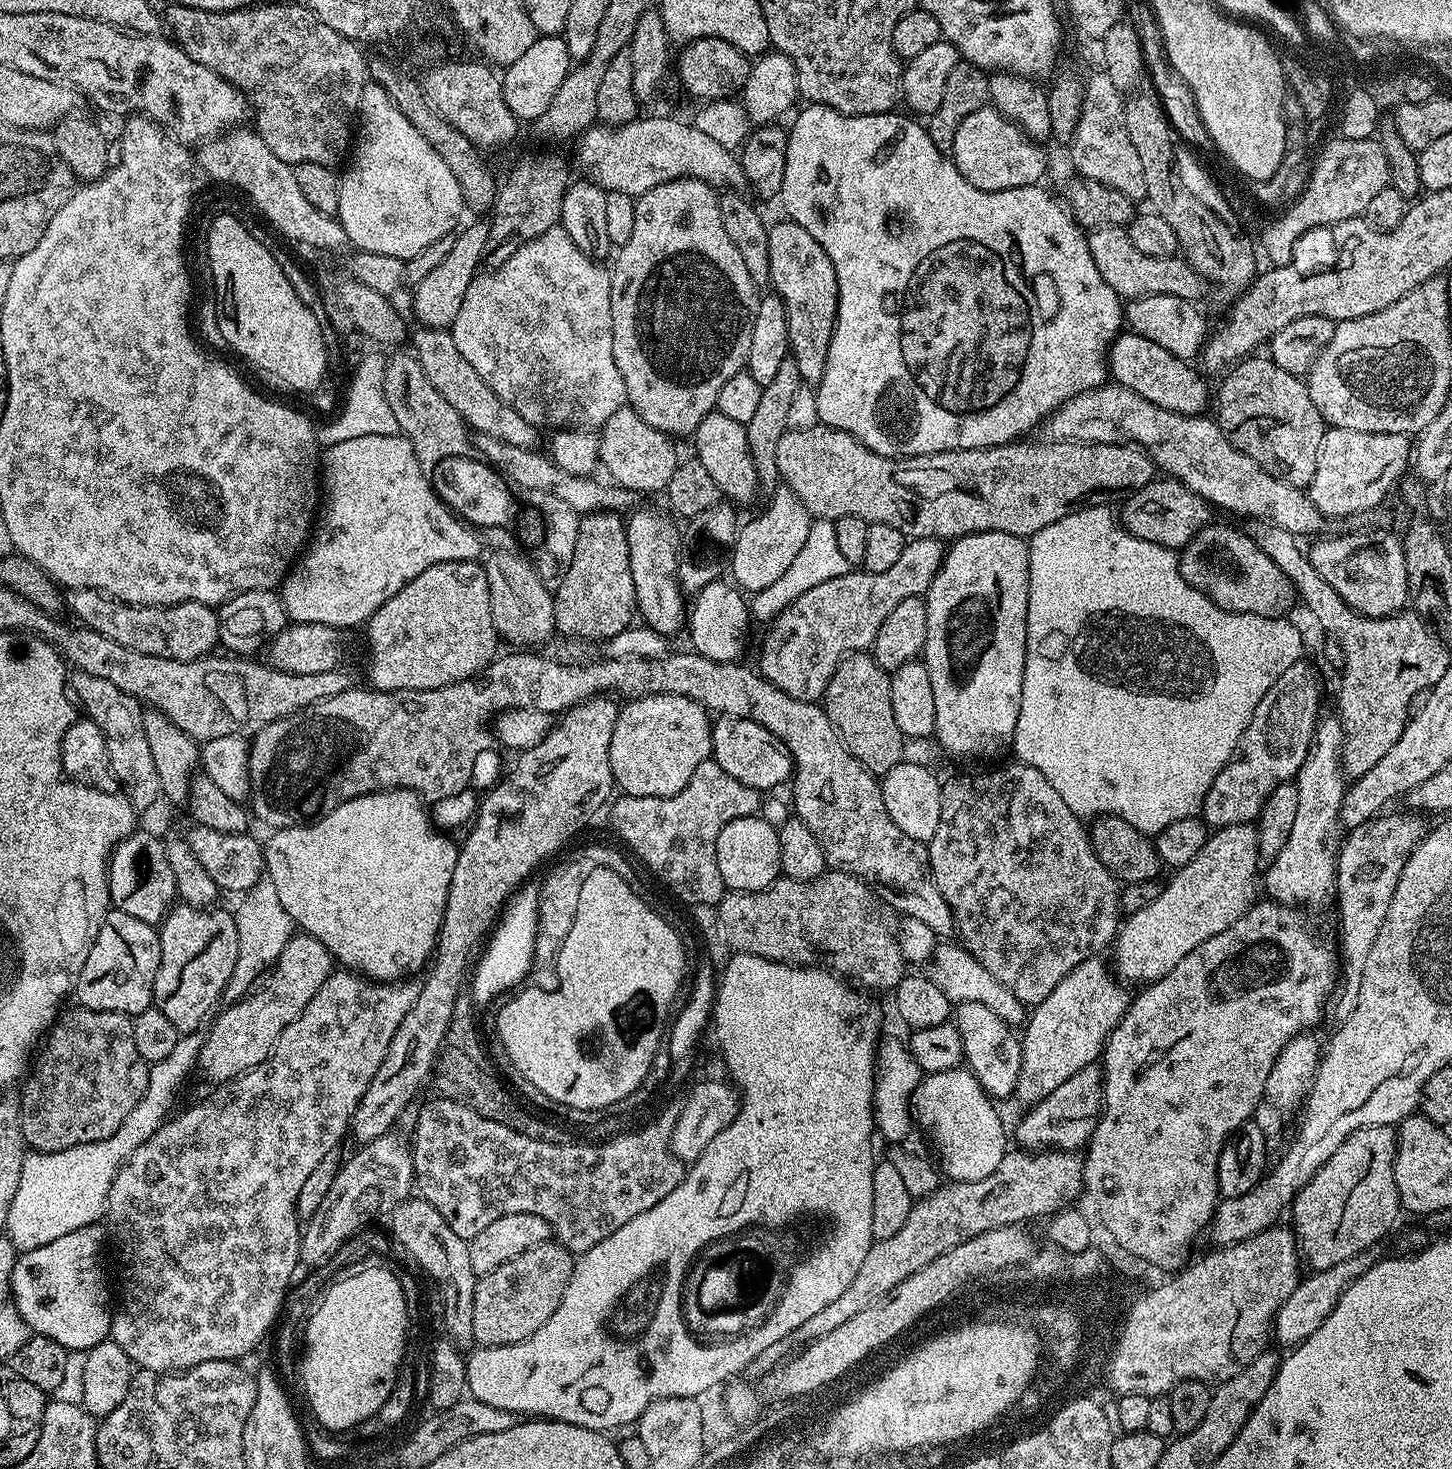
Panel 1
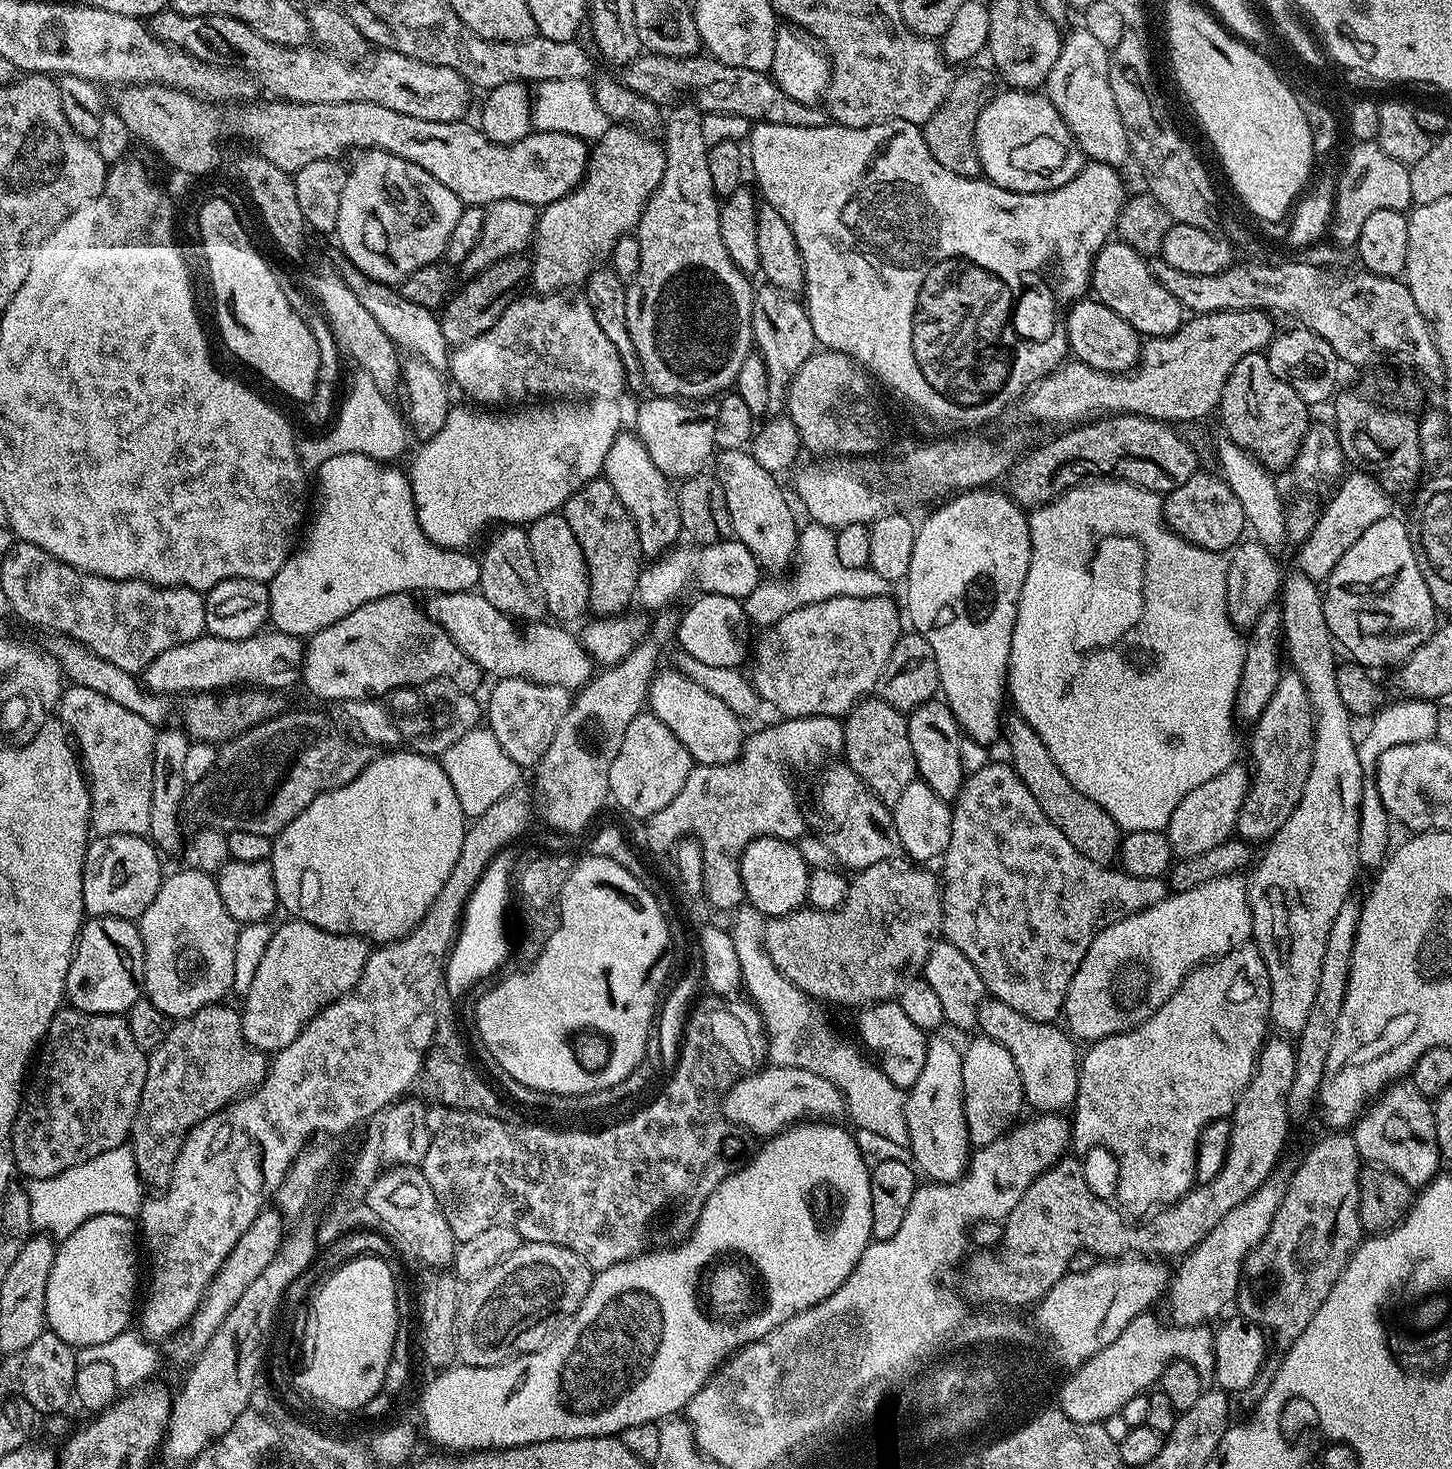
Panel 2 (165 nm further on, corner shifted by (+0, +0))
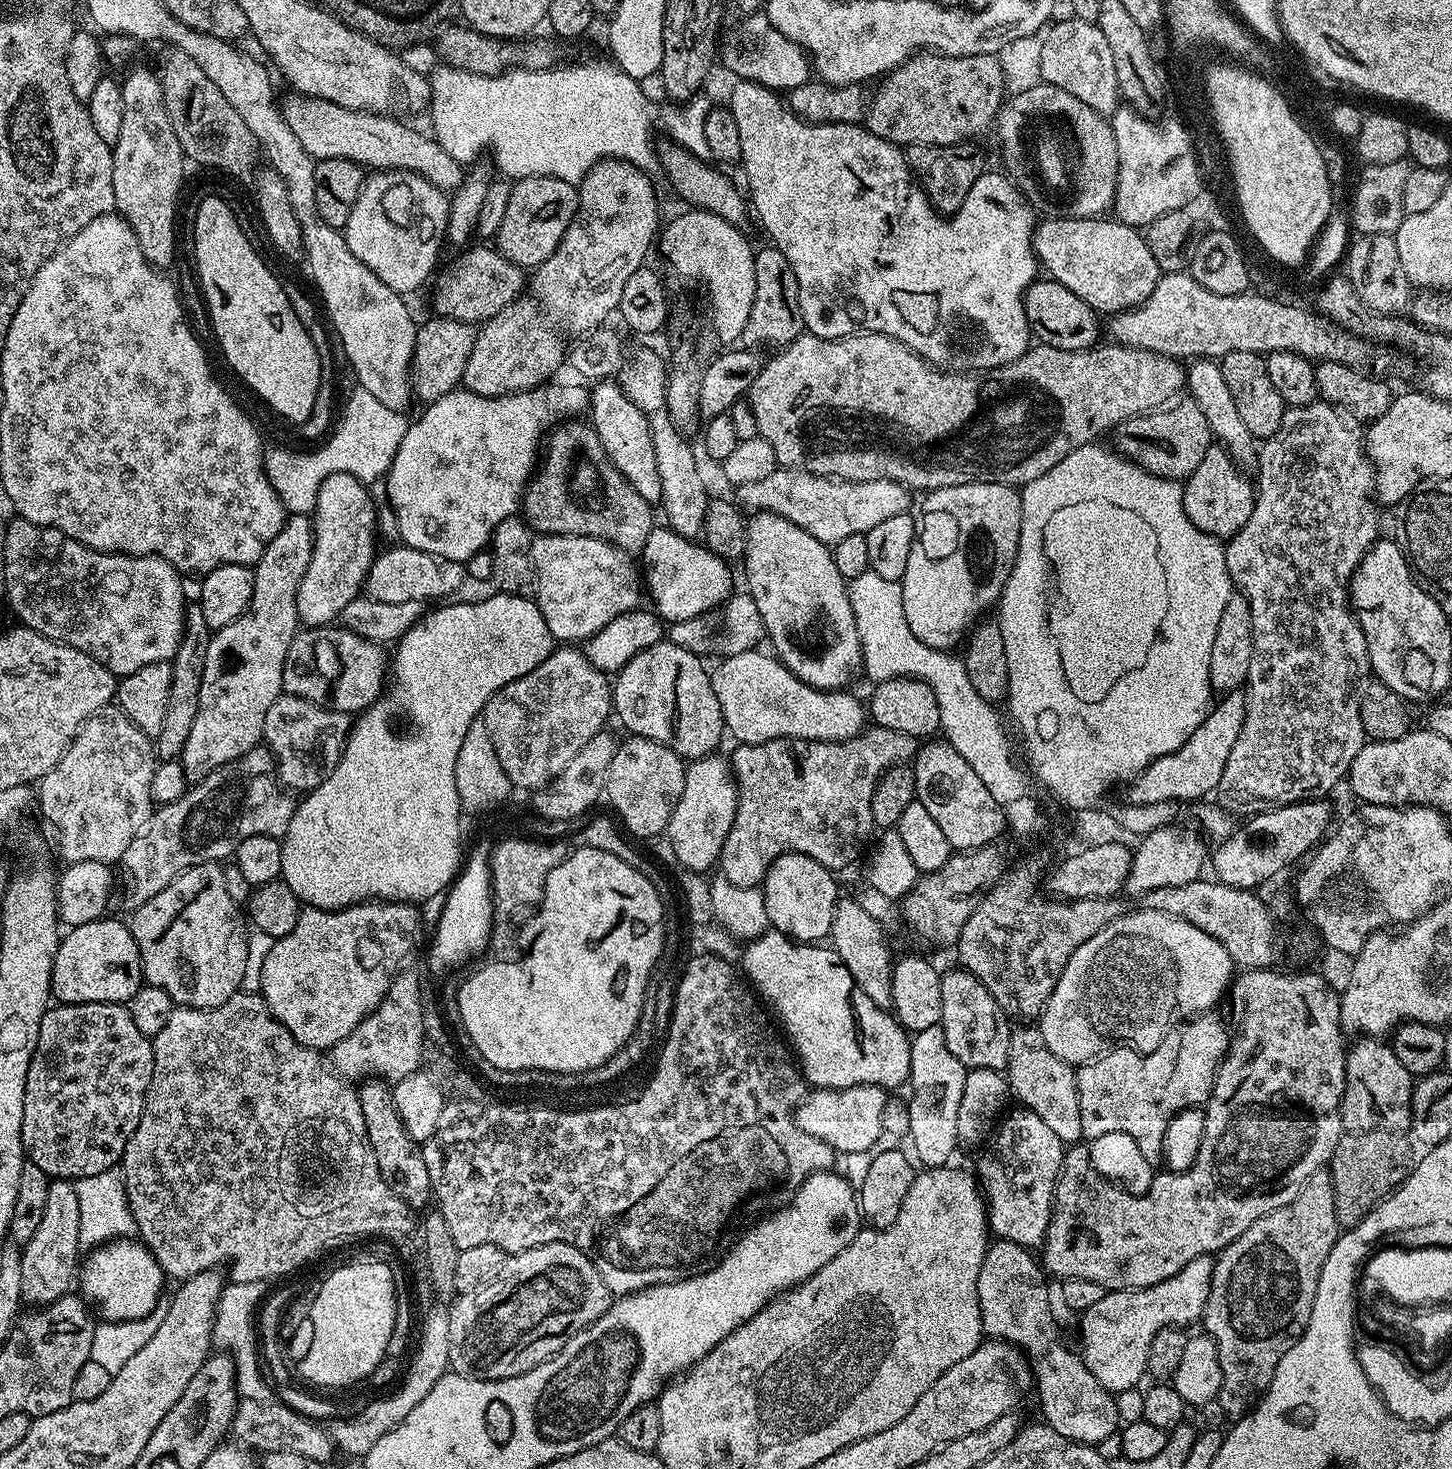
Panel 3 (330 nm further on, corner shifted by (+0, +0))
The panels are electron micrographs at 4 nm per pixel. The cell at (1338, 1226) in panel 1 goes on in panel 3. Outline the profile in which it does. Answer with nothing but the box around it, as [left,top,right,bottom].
[1202,1170,1341,1418]

